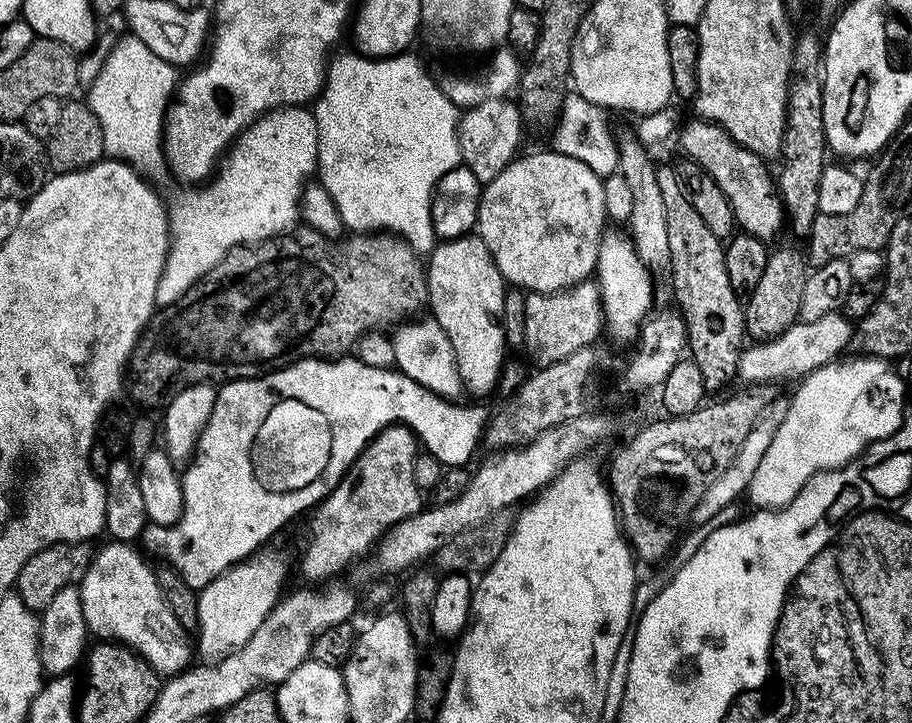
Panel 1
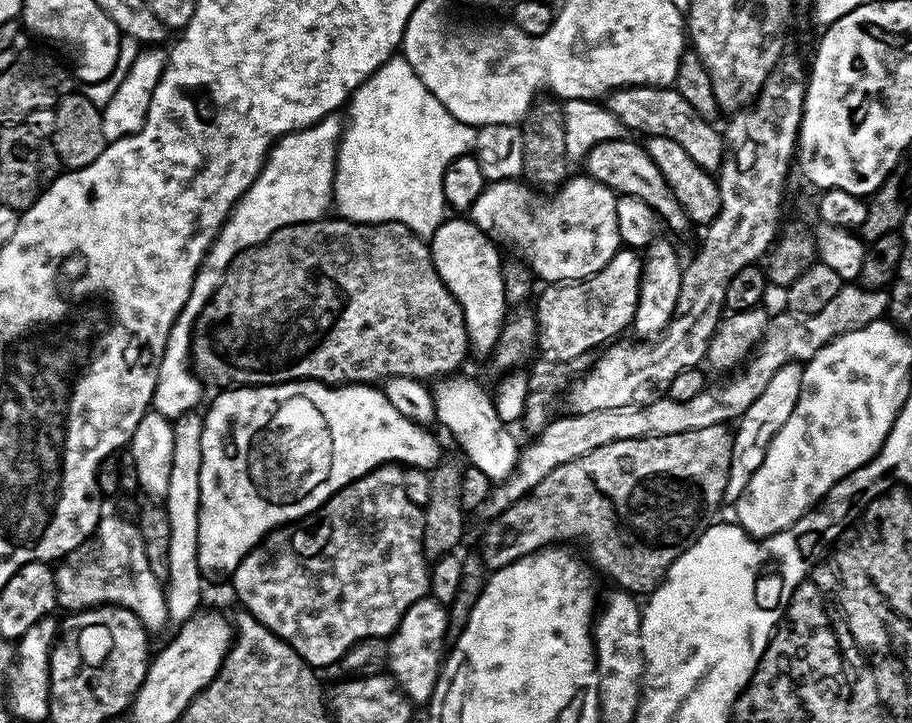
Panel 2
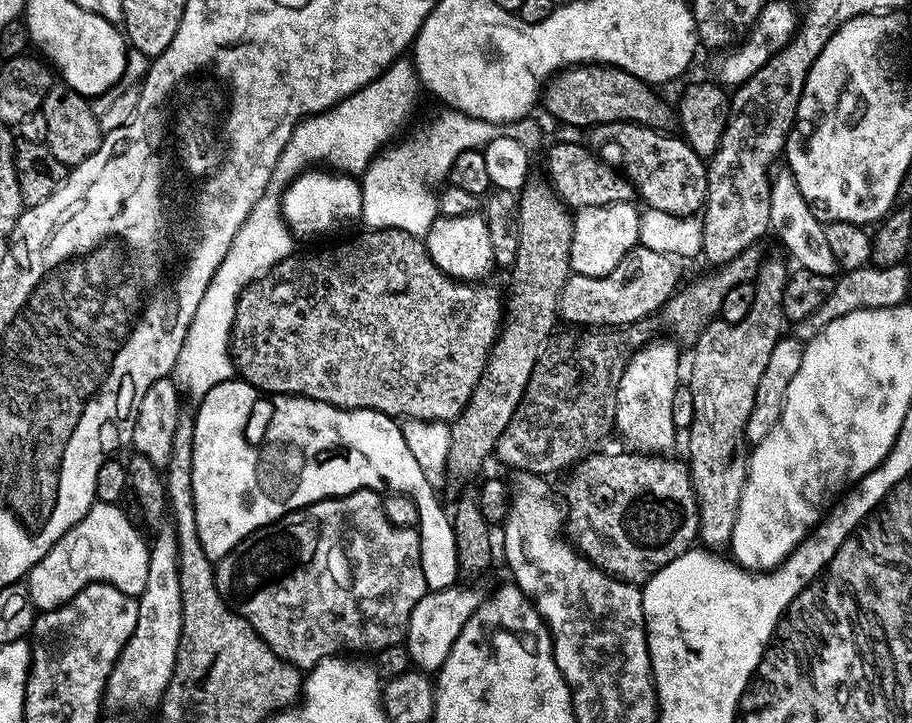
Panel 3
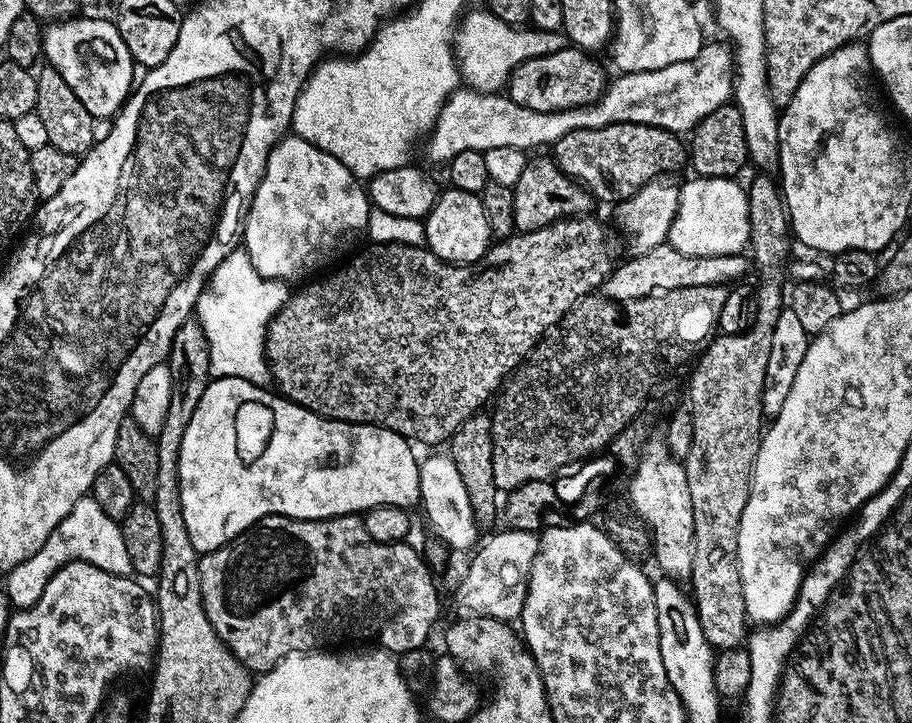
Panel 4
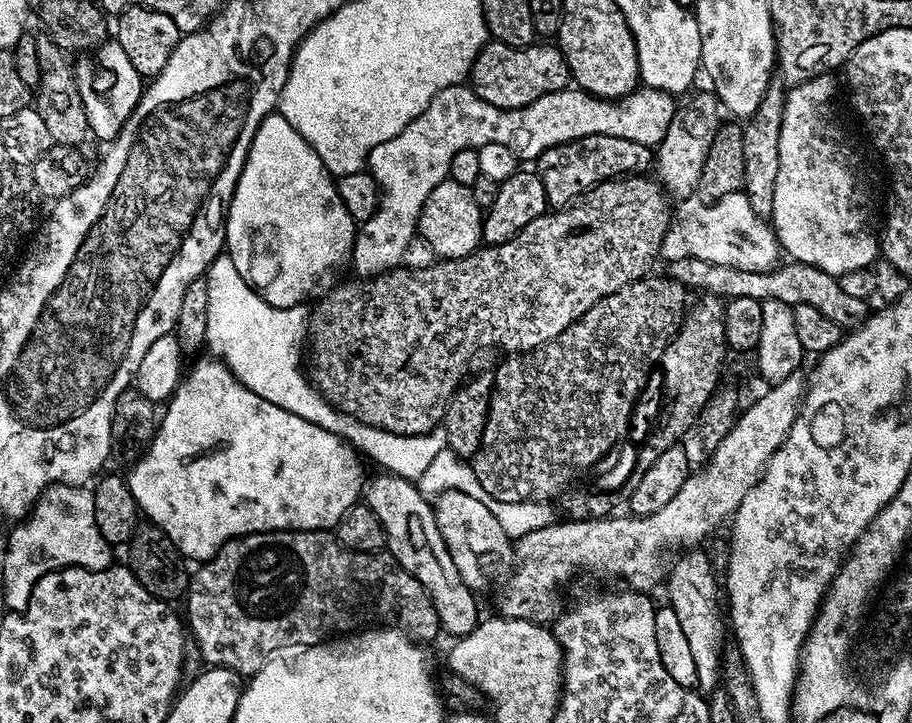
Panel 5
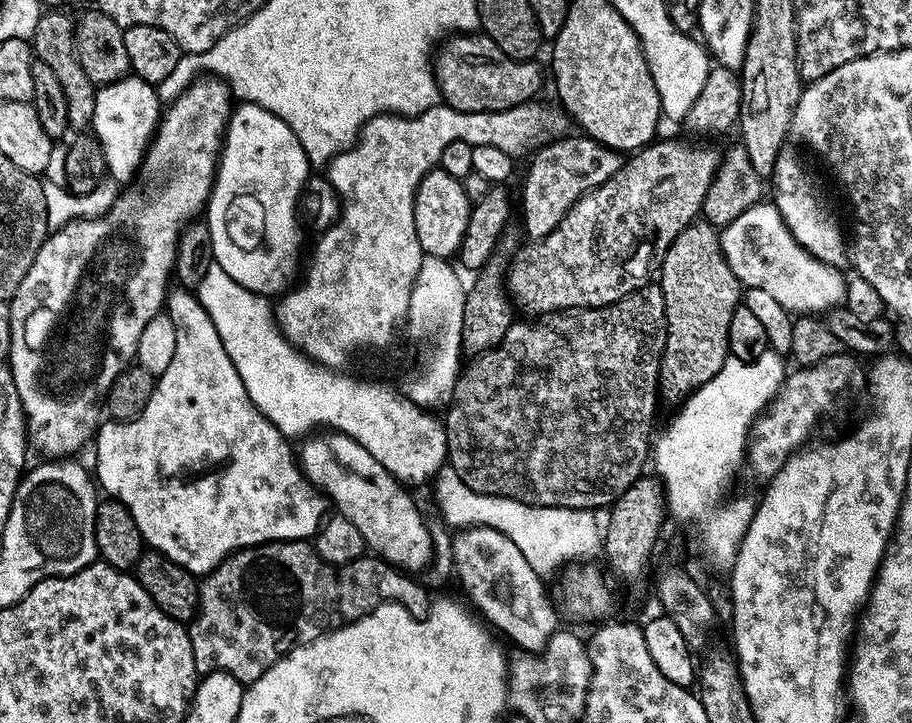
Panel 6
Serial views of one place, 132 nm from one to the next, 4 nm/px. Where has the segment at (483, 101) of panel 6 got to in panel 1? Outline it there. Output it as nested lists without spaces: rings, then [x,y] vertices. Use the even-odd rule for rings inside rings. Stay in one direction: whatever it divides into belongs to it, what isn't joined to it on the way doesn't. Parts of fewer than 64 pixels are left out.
[[[695,118],[681,127],[678,141],[689,159],[702,166],[706,174],[718,183],[722,194],[726,194],[726,202],[730,202],[730,210],[734,210],[739,231],[765,242],[772,239],[786,224],[784,203],[780,201],[780,194],[776,181],[766,170],[767,164],[763,157],[750,152],[735,143],[727,130],[710,120]]]

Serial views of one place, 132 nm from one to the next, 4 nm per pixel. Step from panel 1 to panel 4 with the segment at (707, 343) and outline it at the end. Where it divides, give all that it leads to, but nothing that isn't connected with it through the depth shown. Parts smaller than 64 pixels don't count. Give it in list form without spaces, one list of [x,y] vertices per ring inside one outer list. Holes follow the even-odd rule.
[[[536,154],[529,159],[526,170],[522,170],[518,182],[512,187],[512,193],[514,229],[517,233],[533,232],[559,220],[568,220],[571,216],[586,216],[593,211],[592,193],[583,184],[570,179],[548,154]]]

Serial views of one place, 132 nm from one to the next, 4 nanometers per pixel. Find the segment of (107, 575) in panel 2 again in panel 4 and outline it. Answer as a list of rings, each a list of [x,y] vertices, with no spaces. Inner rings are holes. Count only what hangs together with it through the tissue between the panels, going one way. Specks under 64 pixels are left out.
[[[92,495],[83,496],[78,502],[74,502],[74,508],[62,522],[46,538],[42,550],[38,550],[30,558],[18,566],[14,566],[6,577],[8,589],[6,595],[8,603],[13,609],[23,610],[34,606],[38,598],[42,598],[42,590],[46,590],[46,582],[54,578],[54,574],[63,564],[69,564],[71,560],[90,562],[110,574],[119,576],[132,576],[133,569],[130,557],[126,552],[126,545],[122,538],[122,530],[117,521],[111,520],[102,511],[102,506],[94,502]]]

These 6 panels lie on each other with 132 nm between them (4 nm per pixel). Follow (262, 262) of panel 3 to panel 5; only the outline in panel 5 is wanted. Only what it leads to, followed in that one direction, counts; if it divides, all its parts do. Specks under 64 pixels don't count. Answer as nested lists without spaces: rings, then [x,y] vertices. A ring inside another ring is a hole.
[[[226,254],[217,256],[216,261],[209,266],[206,279],[210,290],[210,310],[208,311],[208,339],[207,347],[212,347],[211,355],[219,358],[232,369],[237,380],[247,386],[251,392],[266,398],[266,402],[274,402],[274,406],[282,406],[282,410],[290,410],[290,414],[298,414],[306,422],[314,422],[314,426],[322,426],[322,430],[336,433],[341,440],[352,445],[365,457],[369,456],[376,464],[381,464],[385,473],[401,476],[404,480],[416,482],[425,473],[426,468],[437,457],[438,452],[448,447],[448,439],[443,427],[437,426],[426,434],[417,436],[403,436],[363,424],[361,420],[353,420],[332,407],[315,387],[310,383],[309,377],[300,373],[300,356],[296,348],[305,347],[306,333],[310,328],[310,312],[307,307],[275,308],[270,306],[258,293],[238,274],[234,262]]]

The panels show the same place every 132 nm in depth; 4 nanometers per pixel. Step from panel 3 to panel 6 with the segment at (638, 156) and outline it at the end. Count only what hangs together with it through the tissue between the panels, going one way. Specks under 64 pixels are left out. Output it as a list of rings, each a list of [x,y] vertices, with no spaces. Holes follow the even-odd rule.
[[[583,134],[575,135],[553,140],[531,157],[532,165],[524,180],[524,228],[533,241],[554,231],[581,196],[605,184],[624,165],[625,157],[613,148]]]

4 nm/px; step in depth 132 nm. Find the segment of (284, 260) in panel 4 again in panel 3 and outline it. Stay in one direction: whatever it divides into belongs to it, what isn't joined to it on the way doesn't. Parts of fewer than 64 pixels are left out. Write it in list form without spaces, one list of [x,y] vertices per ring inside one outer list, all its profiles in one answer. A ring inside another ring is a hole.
[[[305,170],[283,189],[280,212],[293,237],[328,236],[362,217],[360,180],[335,170]]]

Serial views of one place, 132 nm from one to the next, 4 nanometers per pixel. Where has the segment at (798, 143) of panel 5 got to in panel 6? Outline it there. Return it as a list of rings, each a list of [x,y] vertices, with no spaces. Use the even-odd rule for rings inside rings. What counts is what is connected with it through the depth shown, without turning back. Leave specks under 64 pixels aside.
[[[789,150],[781,151],[778,162],[770,177],[770,188],[776,191],[774,203],[782,214],[790,234],[814,258],[826,262],[831,268],[843,269],[850,260],[850,250],[846,245],[846,232],[840,229],[840,220],[832,213],[820,184],[804,169],[804,164]]]

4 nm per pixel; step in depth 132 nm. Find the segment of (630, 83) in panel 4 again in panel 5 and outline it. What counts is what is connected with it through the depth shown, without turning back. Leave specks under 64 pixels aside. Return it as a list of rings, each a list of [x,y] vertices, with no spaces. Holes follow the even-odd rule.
[[[463,83],[450,86],[442,90],[414,118],[397,136],[390,138],[390,142],[382,142],[382,146],[374,146],[374,150],[368,156],[367,171],[371,172],[378,185],[378,203],[376,212],[359,225],[356,233],[356,241],[352,247],[351,267],[357,268],[359,275],[364,278],[379,276],[382,272],[390,272],[393,268],[401,267],[406,246],[410,246],[412,240],[417,239],[418,225],[420,223],[420,211],[430,198],[430,190],[438,186],[443,180],[448,179],[450,170],[450,158],[458,154],[458,150],[467,148],[481,148],[487,144],[501,144],[510,146],[514,154],[521,160],[535,161],[542,155],[559,144],[565,144],[571,140],[581,140],[587,136],[606,134],[614,138],[630,138],[630,142],[642,142],[649,146],[659,146],[666,134],[666,126],[670,126],[672,115],[676,113],[677,101],[669,93],[659,92],[656,88],[647,86],[637,87],[619,100],[600,100],[589,92],[582,92],[575,86],[567,86],[560,92],[546,93],[538,98],[532,105],[518,109],[499,109],[490,102],[484,101],[471,87]]]

